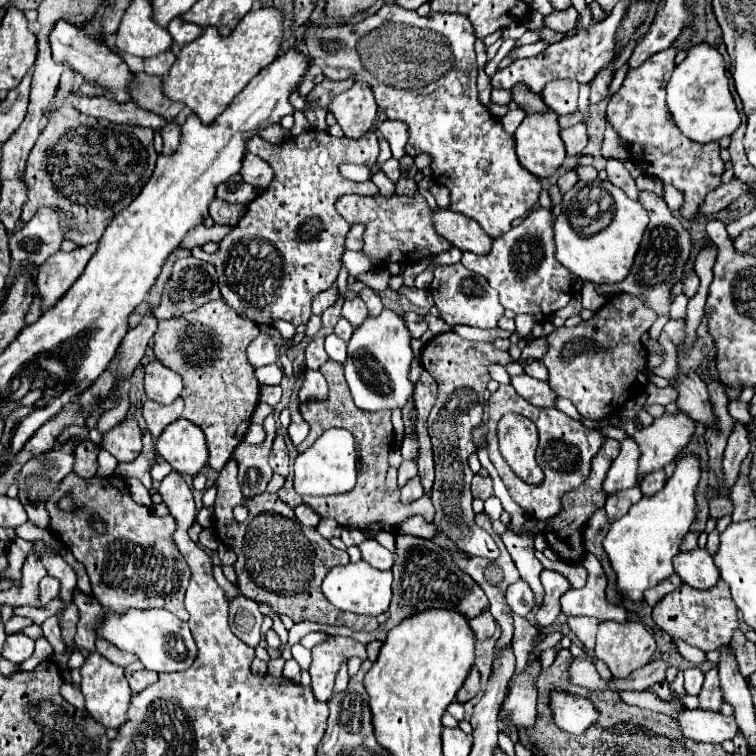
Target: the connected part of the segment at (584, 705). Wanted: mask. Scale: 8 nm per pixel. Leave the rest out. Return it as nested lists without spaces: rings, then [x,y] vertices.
[[[553,690],[549,698],[549,710],[553,722],[567,734],[585,734],[599,718],[599,710],[589,698],[573,696],[563,690]]]

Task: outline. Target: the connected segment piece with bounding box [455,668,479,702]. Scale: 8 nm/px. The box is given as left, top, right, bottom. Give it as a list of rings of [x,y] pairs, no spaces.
[[[471,668],[465,684],[461,686],[461,690],[457,692],[455,698],[457,698],[457,702],[467,702],[467,700],[471,700],[477,692],[479,692],[479,670],[477,670],[477,668]]]

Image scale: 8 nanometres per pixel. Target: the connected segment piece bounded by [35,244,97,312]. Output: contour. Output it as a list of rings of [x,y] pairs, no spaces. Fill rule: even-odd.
[[[97,244],[81,246],[73,252],[57,252],[39,266],[35,284],[39,290],[37,298],[41,300],[41,312],[51,310],[65,296],[71,284],[83,274],[95,248]]]

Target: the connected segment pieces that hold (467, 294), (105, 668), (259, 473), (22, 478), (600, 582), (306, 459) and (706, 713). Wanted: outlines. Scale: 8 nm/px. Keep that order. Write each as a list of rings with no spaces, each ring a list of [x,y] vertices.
[[[453,264],[453,266],[437,266],[435,268],[435,278],[429,288],[437,310],[441,312],[441,318],[455,326],[455,324],[465,324],[465,326],[477,326],[483,330],[495,328],[497,322],[503,318],[503,306],[499,302],[497,290],[485,282],[479,274],[469,272],[463,264]]]
[[[91,652],[85,658],[85,664],[81,666],[81,692],[85,696],[85,708],[87,712],[105,728],[119,728],[127,718],[127,706],[131,700],[131,690],[127,684],[127,678],[123,676],[123,668],[111,664],[107,658],[103,658],[97,652]]]
[[[269,414],[263,422],[263,430],[267,434],[263,444],[251,446],[251,444],[243,444],[237,446],[235,456],[239,458],[239,482],[241,482],[241,490],[243,496],[247,500],[255,498],[257,494],[265,492],[265,486],[269,484],[273,470],[267,462],[269,452],[271,452],[271,444],[275,438],[275,418],[273,414]]]
[[[73,440],[53,448],[41,458],[31,458],[19,474],[19,500],[29,514],[29,522],[47,528],[49,516],[45,514],[45,500],[53,494],[61,478],[73,468]]]
[[[593,554],[583,556],[583,566],[587,568],[587,584],[583,588],[571,588],[569,594],[561,596],[561,608],[567,616],[593,616],[599,622],[627,622],[627,612],[623,606],[609,604],[605,600],[607,578],[599,560]]]
[[[331,428],[323,432],[313,446],[309,446],[303,454],[295,458],[293,470],[293,488],[299,496],[331,496],[331,494],[345,494],[353,490],[357,480],[357,454],[355,454],[355,440],[349,430]]]
[[[683,708],[673,716],[677,720],[681,732],[685,738],[691,738],[695,742],[725,742],[733,740],[739,732],[739,726],[733,716],[723,716],[721,712],[711,710],[689,710]]]

